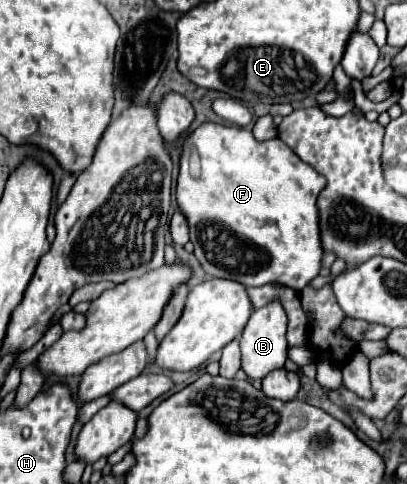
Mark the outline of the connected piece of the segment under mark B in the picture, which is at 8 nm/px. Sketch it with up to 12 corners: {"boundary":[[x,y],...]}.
{"boundary":[[280,300],[252,312],[240,336],[250,380],[284,366],[288,318]]}

